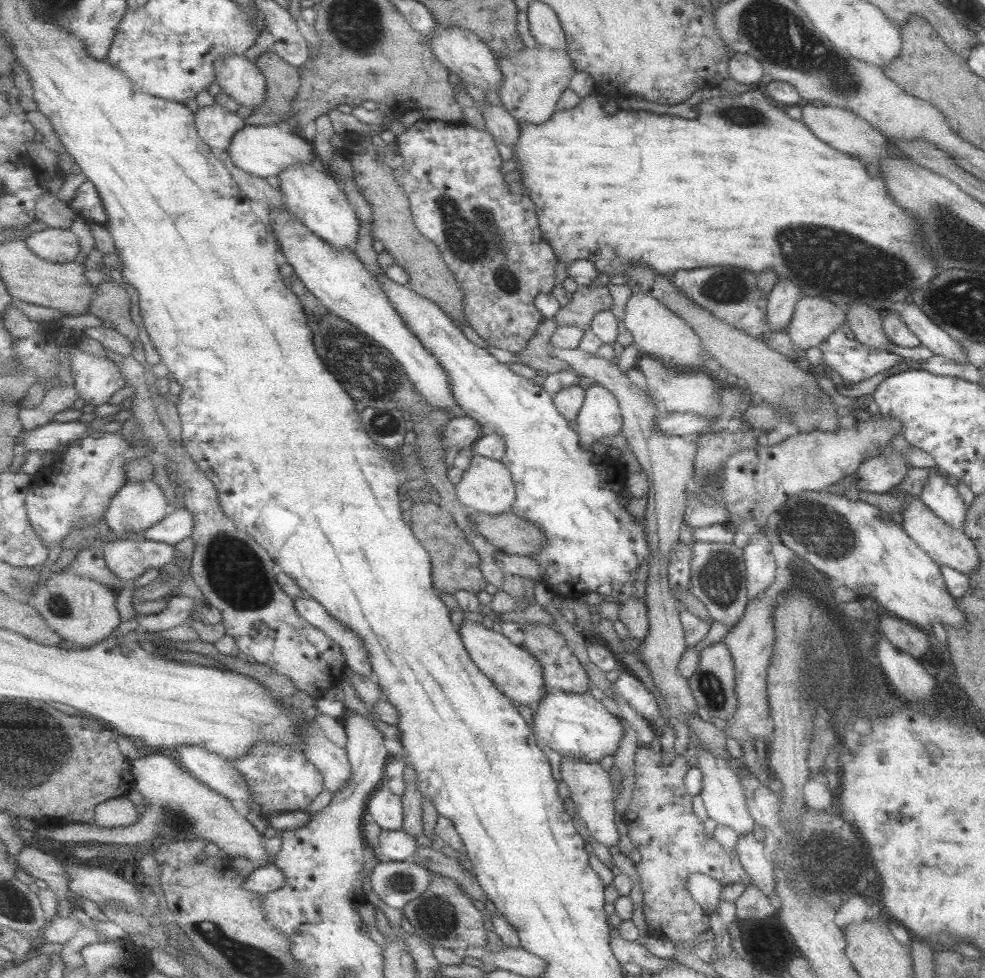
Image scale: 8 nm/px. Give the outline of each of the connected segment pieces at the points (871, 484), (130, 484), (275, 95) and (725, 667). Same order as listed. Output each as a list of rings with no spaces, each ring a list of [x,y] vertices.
[[[887,448],[857,467],[854,473],[856,486],[859,491],[885,493],[905,479],[907,470],[909,467],[901,453]]]
[[[152,479],[145,481],[129,480],[112,498],[104,518],[107,520],[110,530],[119,539],[131,539],[131,534],[139,535],[139,538],[141,538],[141,533],[145,533],[147,529],[155,526],[157,522],[161,522],[173,511],[174,507],[167,503],[163,490]]]
[[[273,50],[263,52],[256,59],[257,67],[267,78],[267,100],[246,118],[247,125],[279,125],[293,123],[295,98],[302,87],[301,73],[297,67],[289,64]]]
[[[723,641],[709,644],[699,652],[697,668],[687,682],[695,702],[705,708],[711,717],[725,721],[735,714],[738,707],[735,696],[735,670],[727,645]]]

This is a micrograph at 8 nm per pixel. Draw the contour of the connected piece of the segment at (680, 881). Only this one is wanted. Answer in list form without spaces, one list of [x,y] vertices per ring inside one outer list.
[[[645,742],[645,747],[637,746],[634,752],[634,790],[631,802],[627,806],[623,820],[627,829],[626,835],[640,854],[640,861],[636,864],[637,876],[640,880],[642,892],[642,912],[648,928],[649,936],[665,938],[671,942],[691,940],[703,931],[708,930],[708,917],[687,890],[690,874],[699,872],[719,881],[721,886],[728,884],[748,884],[747,873],[739,862],[737,853],[733,849],[721,846],[713,837],[706,839],[702,821],[695,816],[692,808],[692,796],[689,796],[683,779],[688,770],[686,760],[677,758],[671,762],[663,760],[662,751],[656,752]]]

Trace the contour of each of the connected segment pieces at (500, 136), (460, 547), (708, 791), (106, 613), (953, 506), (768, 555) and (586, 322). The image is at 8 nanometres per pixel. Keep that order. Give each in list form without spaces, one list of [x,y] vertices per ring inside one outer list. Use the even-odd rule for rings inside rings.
[[[487,103],[484,109],[479,109],[485,118],[488,131],[502,144],[512,148],[521,134],[520,122],[512,116],[504,106],[493,106]]]
[[[429,501],[423,503],[415,502],[411,507],[412,516],[410,524],[415,530],[415,536],[422,542],[432,557],[432,576],[434,577],[434,588],[441,593],[455,594],[459,590],[478,593],[485,590],[489,582],[485,579],[480,569],[483,559],[479,552],[473,548],[466,533],[457,525],[456,518],[451,513],[445,513],[437,503]]]
[[[698,743],[696,747],[696,767],[701,773],[701,788],[698,794],[703,800],[703,806],[709,818],[712,818],[716,824],[728,826],[735,831],[738,836],[752,832],[754,820],[751,818],[746,808],[744,792],[740,785],[740,778],[731,771],[728,762],[722,758],[715,758],[703,743]]]
[[[52,574],[31,589],[31,604],[42,613],[47,624],[76,649],[95,646],[117,630],[121,624],[117,597],[116,588],[79,575]]]
[[[935,469],[929,471],[927,481],[924,482],[918,497],[931,513],[941,518],[945,524],[963,530],[966,505],[959,497],[956,487],[953,487],[950,478],[939,476]]]
[[[757,534],[742,549],[747,576],[745,590],[747,590],[748,602],[757,600],[757,596],[765,592],[773,582],[775,564],[771,546],[765,534]]]
[[[593,281],[590,285],[580,285],[574,299],[567,306],[562,306],[554,318],[559,327],[578,326],[587,330],[597,312],[610,308],[611,295],[605,281]]]

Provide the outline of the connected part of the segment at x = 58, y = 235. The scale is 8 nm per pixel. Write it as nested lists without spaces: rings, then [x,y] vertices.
[[[47,226],[46,229],[31,234],[25,241],[37,256],[57,263],[73,262],[82,250],[79,237],[70,229]]]

